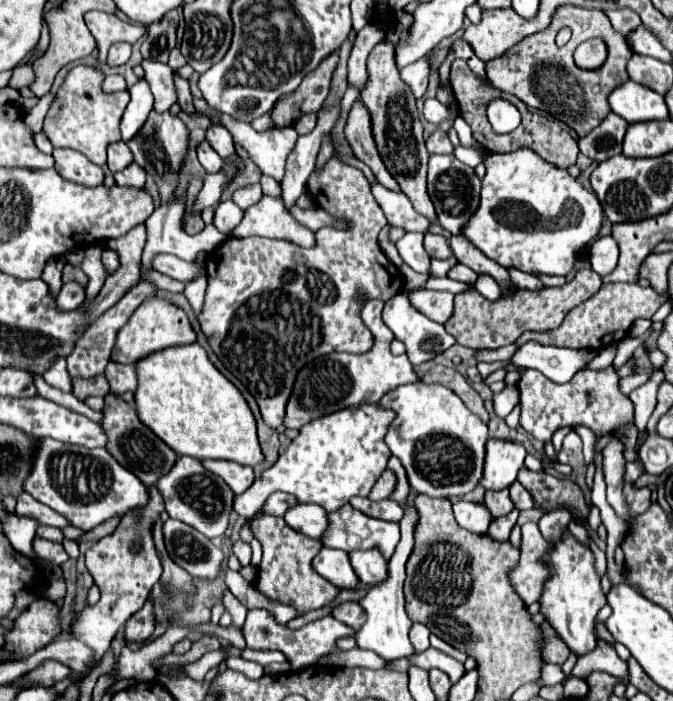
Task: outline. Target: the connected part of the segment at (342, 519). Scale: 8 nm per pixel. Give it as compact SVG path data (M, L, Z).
M349 503L343 509L329 513L329 529L323 545L331 549L343 549L347 553L355 549L379 549L385 559L395 553L399 543L399 523L371 519L369 515L353 509Z

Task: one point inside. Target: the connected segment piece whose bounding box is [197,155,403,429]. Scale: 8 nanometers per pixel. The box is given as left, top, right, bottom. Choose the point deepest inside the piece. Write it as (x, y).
(263, 338)

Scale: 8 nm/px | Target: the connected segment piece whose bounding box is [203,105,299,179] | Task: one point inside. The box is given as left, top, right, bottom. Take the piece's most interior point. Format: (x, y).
(268, 150)

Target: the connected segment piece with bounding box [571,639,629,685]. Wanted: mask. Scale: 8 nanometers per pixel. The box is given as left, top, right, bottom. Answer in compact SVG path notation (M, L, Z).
M599 639L597 641L597 649L593 649L589 655L579 657L579 661L573 667L573 673L571 675L587 677L593 671L605 671L605 673L609 673L613 677L619 677L625 685L629 683L627 663L617 657L613 643L607 643L605 639Z

